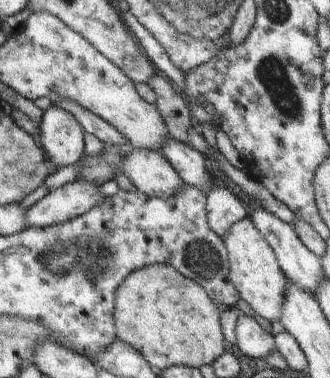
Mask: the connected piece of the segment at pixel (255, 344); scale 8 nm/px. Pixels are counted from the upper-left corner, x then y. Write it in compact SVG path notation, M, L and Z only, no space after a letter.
M241 314L237 319L235 338L235 345L251 358L263 359L276 350L273 334L264 331L253 317L245 314Z

